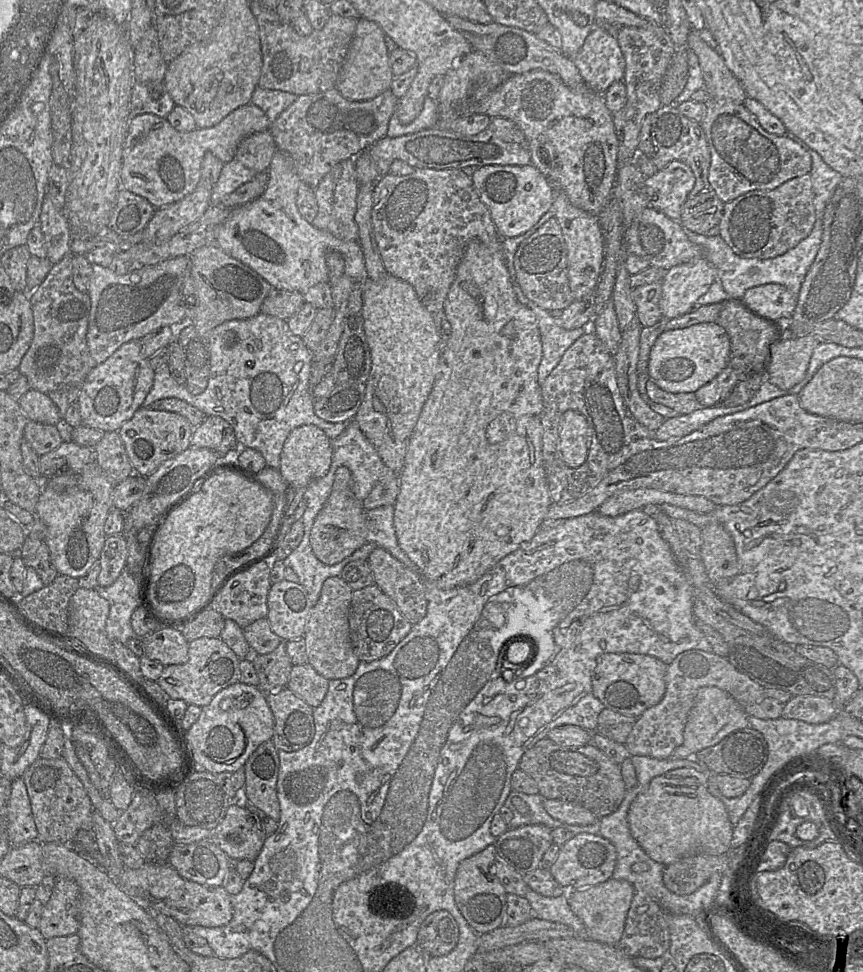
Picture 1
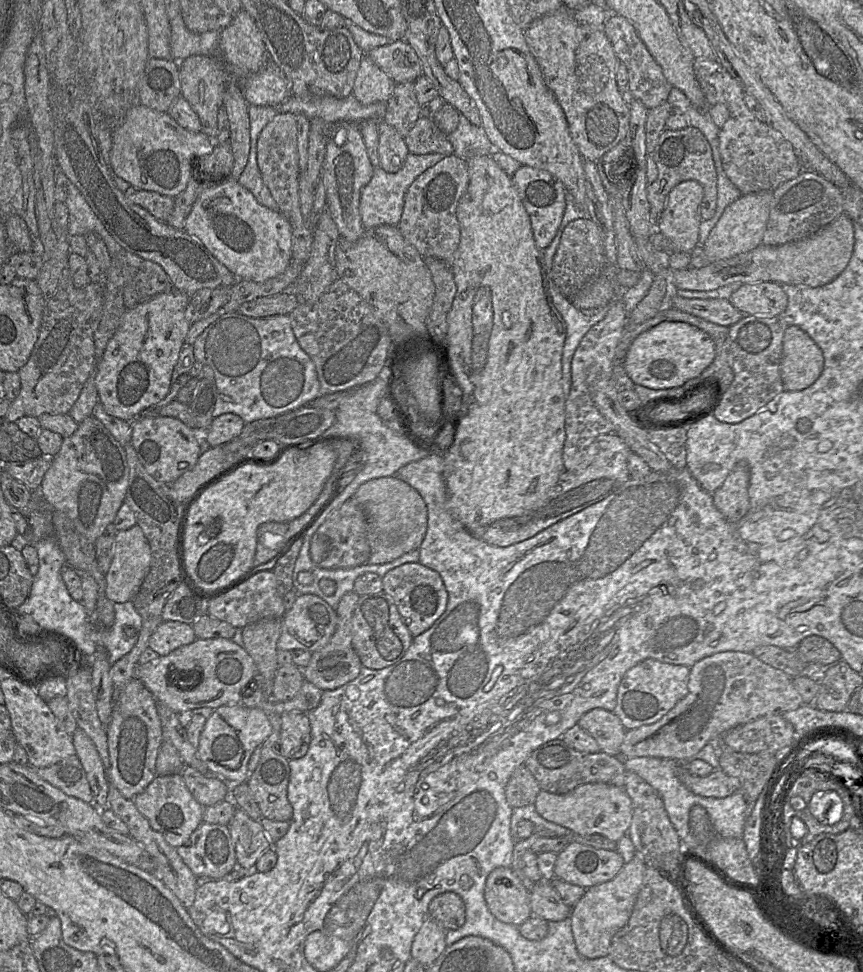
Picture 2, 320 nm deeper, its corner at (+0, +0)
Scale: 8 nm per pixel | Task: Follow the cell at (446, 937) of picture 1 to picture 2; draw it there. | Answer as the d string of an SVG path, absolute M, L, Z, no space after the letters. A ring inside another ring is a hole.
M452 891L435 896L429 903L428 917L447 931L459 929L465 922L463 899Z

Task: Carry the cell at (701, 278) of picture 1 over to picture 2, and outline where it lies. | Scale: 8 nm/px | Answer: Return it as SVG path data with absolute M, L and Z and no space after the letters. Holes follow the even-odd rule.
M765 191L741 195L728 205L702 246L710 263L732 258L760 246L767 227L771 203L772 191Z

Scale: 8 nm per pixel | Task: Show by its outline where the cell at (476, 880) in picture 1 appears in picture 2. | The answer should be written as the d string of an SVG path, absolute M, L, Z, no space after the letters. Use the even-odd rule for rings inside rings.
M497 867L489 873L484 898L490 912L501 922L520 926L533 916L530 890L511 867Z

